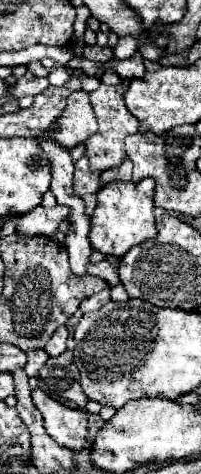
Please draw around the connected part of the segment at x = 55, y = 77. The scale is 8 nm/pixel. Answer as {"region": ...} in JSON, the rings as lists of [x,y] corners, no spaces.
{"region":[[[56,63],[54,71],[48,75],[48,79],[50,79],[50,85],[66,85],[70,81],[70,75],[66,73],[66,69],[60,63]]]}

